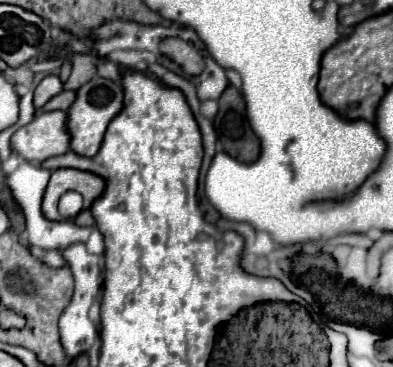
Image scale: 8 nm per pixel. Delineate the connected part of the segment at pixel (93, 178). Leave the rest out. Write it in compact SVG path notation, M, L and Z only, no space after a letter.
M70 167L52 171L52 177L48 181L48 187L42 199L42 213L46 219L50 221L62 219L58 213L58 199L66 191L78 191L84 197L84 209L90 209L92 201L96 201L104 193L104 179L90 171L80 171Z

